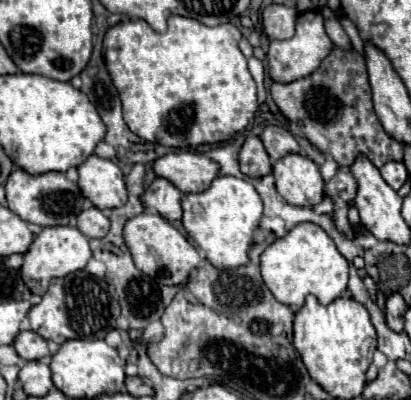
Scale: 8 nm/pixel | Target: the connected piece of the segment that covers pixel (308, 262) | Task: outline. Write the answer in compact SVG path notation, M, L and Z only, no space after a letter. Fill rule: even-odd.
M298 224L284 238L272 242L260 256L262 278L274 298L288 306L304 306L308 294L314 294L320 304L330 304L348 286L348 260L338 252L334 240L318 224Z

